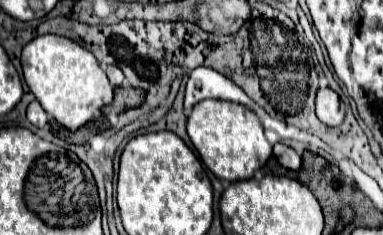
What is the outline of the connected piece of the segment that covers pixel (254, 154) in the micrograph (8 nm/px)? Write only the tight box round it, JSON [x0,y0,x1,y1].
[187,99,273,183]

